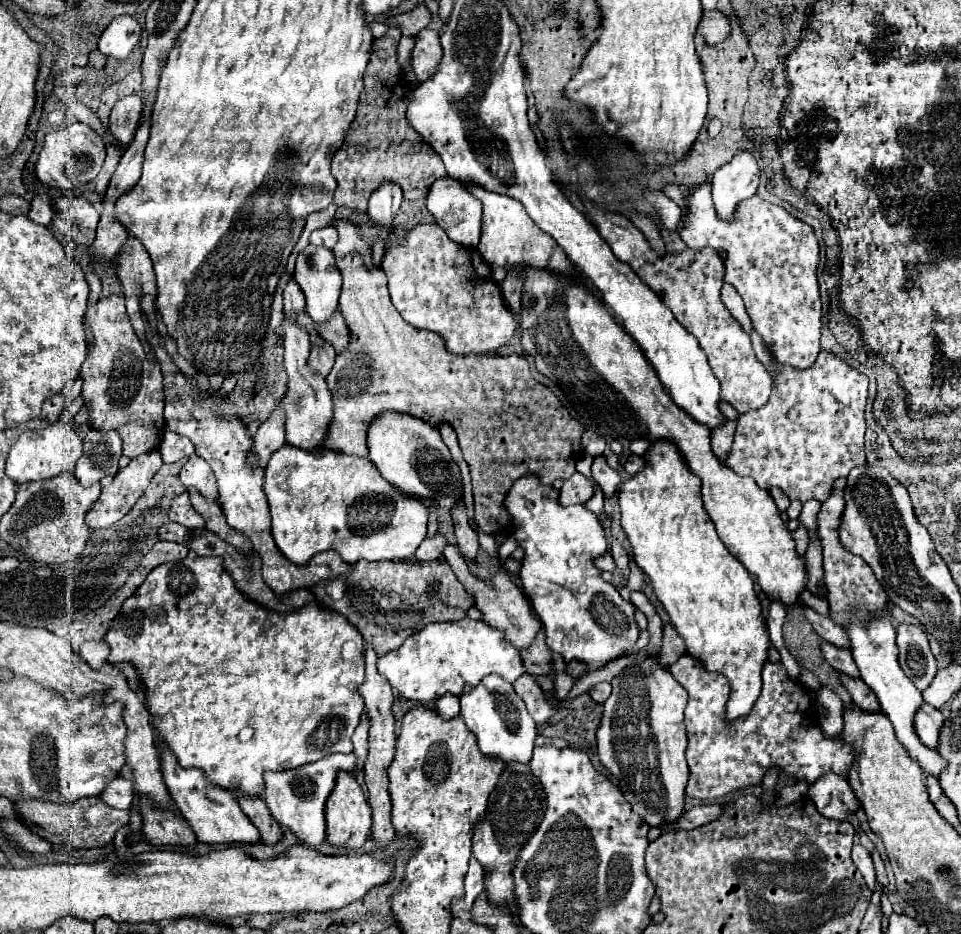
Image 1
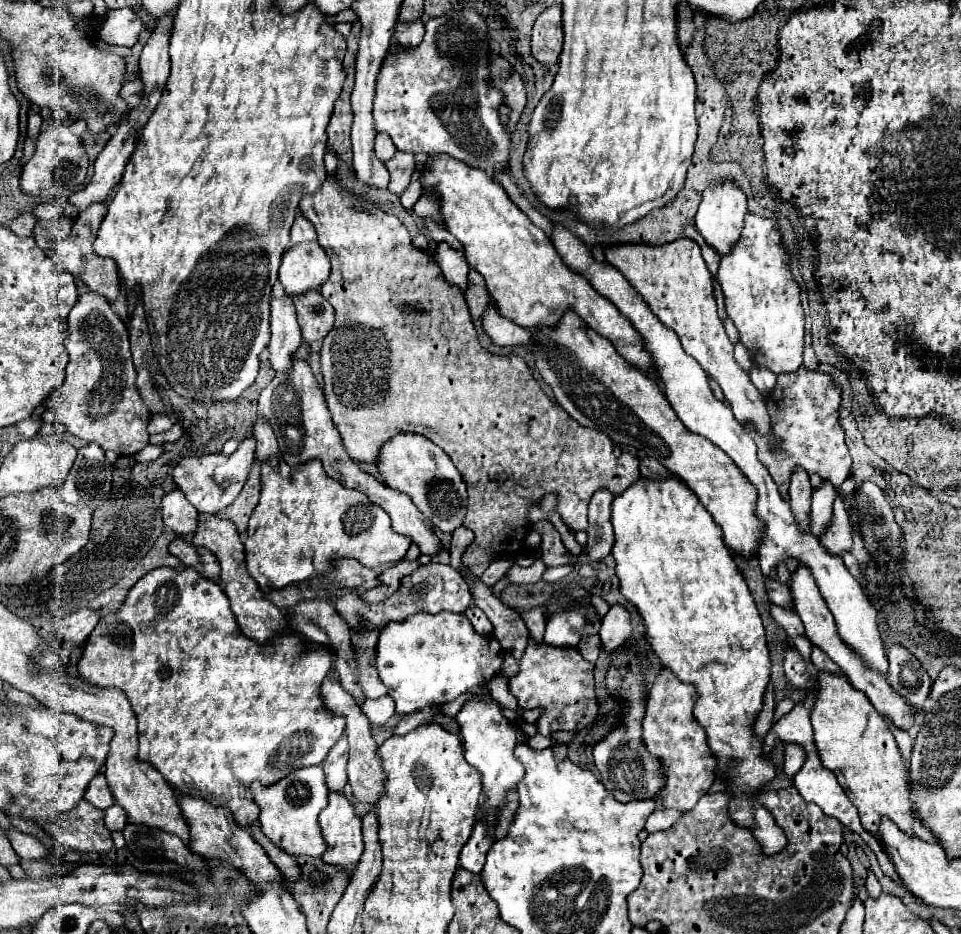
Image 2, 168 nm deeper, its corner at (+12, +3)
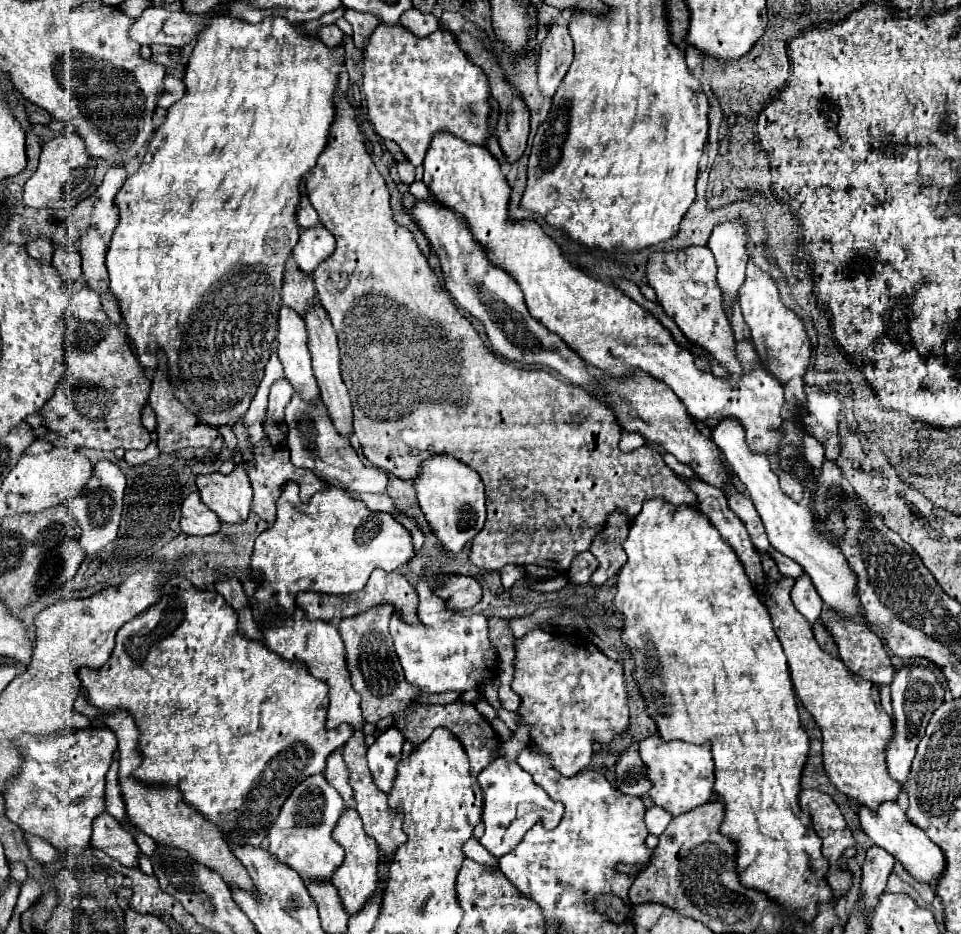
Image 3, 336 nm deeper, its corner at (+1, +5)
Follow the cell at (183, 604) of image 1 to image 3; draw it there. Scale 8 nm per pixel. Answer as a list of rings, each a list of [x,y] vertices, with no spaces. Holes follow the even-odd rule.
[[[188,588],[188,590],[180,590],[176,594],[164,594],[158,600],[158,606],[150,606],[150,610],[146,610],[146,614],[138,614],[138,618],[134,618],[134,622],[126,622],[126,626],[122,626],[122,630],[118,630],[116,648],[114,648],[110,660],[102,668],[90,670],[88,666],[84,666],[82,670],[78,670],[78,676],[82,680],[82,686],[86,688],[86,696],[92,706],[96,706],[98,710],[114,710],[114,708],[122,706],[122,708],[130,710],[132,716],[136,718],[136,724],[140,730],[138,748],[144,756],[144,762],[134,772],[134,776],[140,778],[142,782],[148,782],[148,784],[178,786],[184,794],[184,800],[192,808],[196,808],[206,820],[214,822],[224,834],[228,834],[228,842],[234,842],[234,844],[260,846],[270,830],[272,820],[278,816],[284,800],[294,790],[294,786],[298,786],[304,778],[322,772],[326,768],[328,754],[334,752],[336,748],[344,746],[352,734],[352,726],[338,726],[334,730],[326,730],[326,694],[328,694],[326,682],[316,680],[302,664],[288,662],[288,660],[282,660],[280,656],[272,654],[262,642],[256,642],[256,640],[242,636],[238,632],[236,610],[232,606],[228,606],[224,596],[218,592]]]

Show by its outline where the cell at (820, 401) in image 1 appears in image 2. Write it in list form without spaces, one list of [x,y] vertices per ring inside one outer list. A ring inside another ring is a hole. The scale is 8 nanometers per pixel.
[[[801,366],[795,372],[777,376],[777,386],[767,396],[767,410],[775,436],[783,440],[783,452],[771,452],[771,448],[767,448],[767,440],[755,436],[755,432],[751,432],[751,436],[757,442],[759,460],[779,486],[781,496],[787,496],[787,480],[795,464],[803,464],[809,474],[819,474],[835,488],[839,488],[841,482],[849,476],[851,456],[843,440],[843,430],[839,428],[839,404],[841,390],[833,384],[831,376],[823,372],[807,372],[807,368]]]

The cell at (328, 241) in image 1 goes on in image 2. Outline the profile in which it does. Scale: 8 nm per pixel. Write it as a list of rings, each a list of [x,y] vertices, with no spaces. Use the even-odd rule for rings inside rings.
[[[297,214],[295,224],[291,228],[291,242],[299,244],[299,242],[313,242],[313,240],[317,240],[313,224],[303,214]]]

